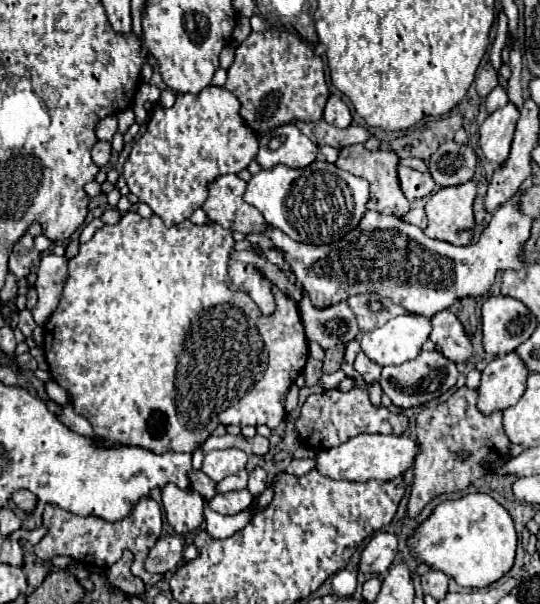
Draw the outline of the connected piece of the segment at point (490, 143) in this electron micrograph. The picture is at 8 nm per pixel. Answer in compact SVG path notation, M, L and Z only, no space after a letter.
M508 102L504 108L488 114L488 118L480 124L480 146L490 162L502 164L508 158L518 116L518 108Z

